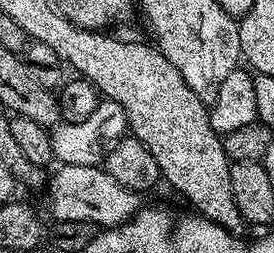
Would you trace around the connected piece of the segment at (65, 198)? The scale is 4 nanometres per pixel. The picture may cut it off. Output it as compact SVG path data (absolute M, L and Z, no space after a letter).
M63 166L57 167L55 174L48 178L48 191L50 190L50 214L55 223L60 222L91 222L96 228L113 228L124 222L129 222L140 209L140 195L135 190L124 188L124 184L112 180L102 166Z

